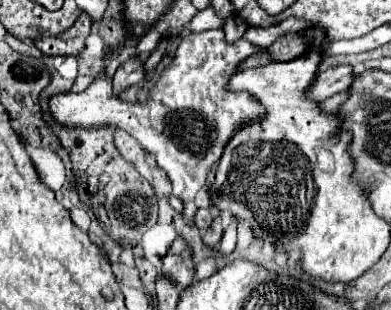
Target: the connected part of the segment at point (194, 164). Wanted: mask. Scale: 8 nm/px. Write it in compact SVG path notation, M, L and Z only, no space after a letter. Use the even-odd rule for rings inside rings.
M222 29L188 33L180 43L174 61L166 67L166 75L162 73L144 105L124 103L114 97L112 79L104 77L102 71L82 93L52 95L48 101L50 117L66 129L96 129L114 125L134 135L146 151L156 155L158 165L166 169L172 181L172 193L184 201L182 217L188 225L192 225L198 211L194 197L206 183L208 167L218 163L224 143L228 143L228 135L232 135L236 125L264 115L260 103L256 103L250 95L226 91L226 83L236 71L236 65L250 57L256 49L258 47L246 39L240 39L234 45L226 43Z

